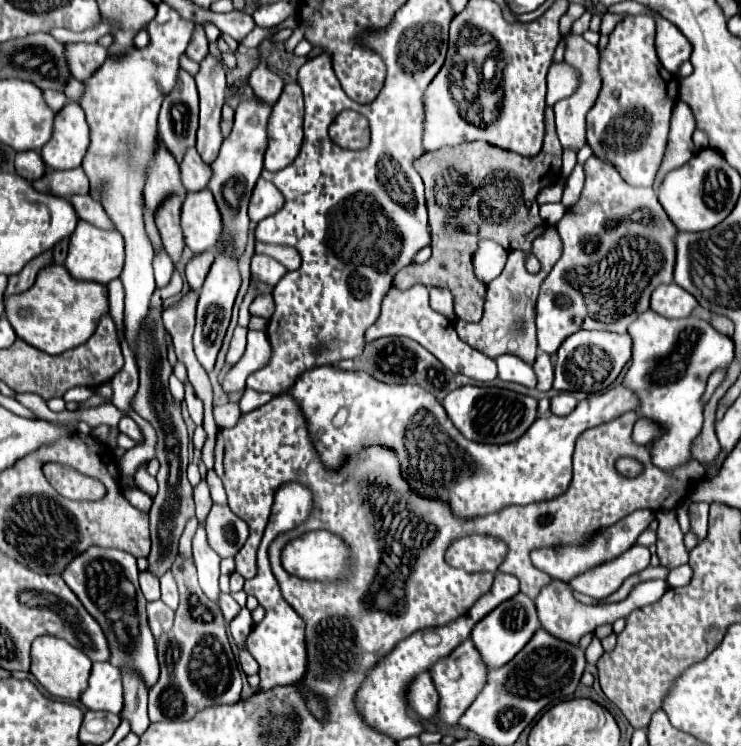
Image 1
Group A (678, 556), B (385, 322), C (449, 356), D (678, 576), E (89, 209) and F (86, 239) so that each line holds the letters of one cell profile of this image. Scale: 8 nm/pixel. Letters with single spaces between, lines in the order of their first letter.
A
B C
D
E
F

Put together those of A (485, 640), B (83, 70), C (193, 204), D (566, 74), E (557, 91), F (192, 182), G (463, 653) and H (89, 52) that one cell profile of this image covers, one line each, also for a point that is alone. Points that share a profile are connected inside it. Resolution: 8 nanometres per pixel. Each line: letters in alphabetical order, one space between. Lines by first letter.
A
B H
C
D E
F
G

